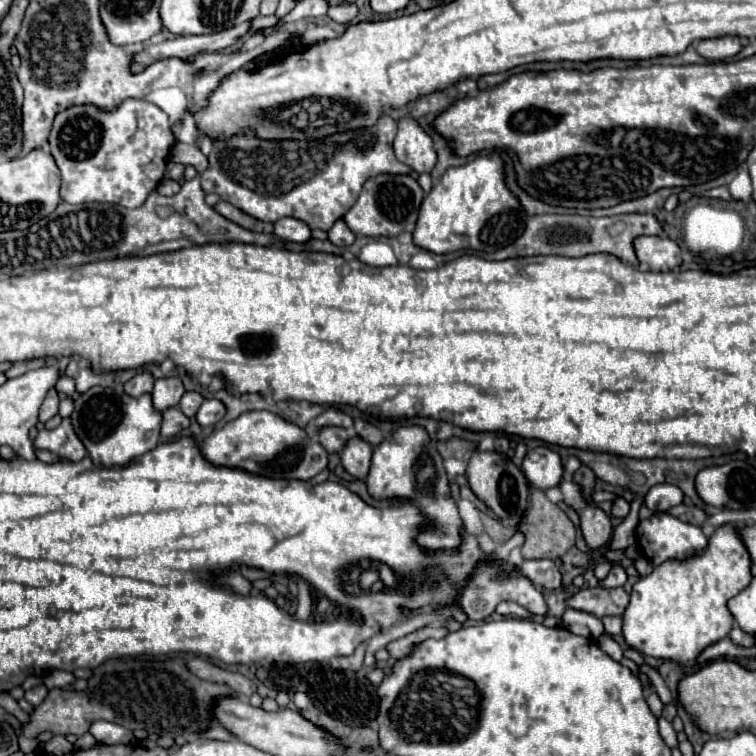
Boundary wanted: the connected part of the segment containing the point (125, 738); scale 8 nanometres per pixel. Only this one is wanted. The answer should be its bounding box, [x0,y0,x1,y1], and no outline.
[89,720,135,744]

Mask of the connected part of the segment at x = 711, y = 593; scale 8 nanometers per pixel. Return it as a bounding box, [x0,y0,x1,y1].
[623,526,751,662]

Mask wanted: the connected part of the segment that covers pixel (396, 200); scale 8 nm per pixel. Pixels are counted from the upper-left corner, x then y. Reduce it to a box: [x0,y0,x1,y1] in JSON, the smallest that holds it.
[343,174,423,236]

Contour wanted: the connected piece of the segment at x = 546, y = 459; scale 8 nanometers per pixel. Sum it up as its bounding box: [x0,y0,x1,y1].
[523,450,563,490]

